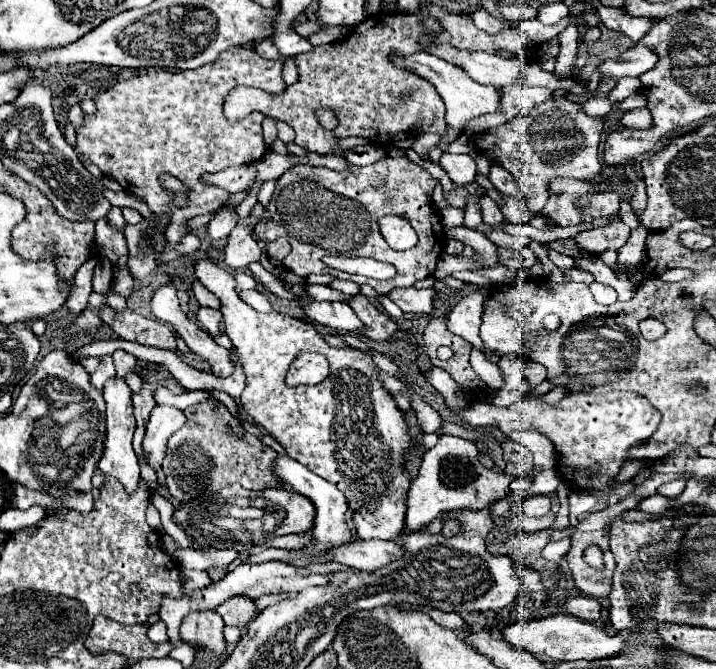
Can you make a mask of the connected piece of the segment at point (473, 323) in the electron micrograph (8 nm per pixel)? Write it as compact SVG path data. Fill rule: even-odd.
M476 288L472 294L464 296L456 306L454 310L446 316L446 324L448 328L466 338L472 346L478 348L482 342L480 336L478 336L478 330L480 330L480 324L482 324L482 306L484 306L484 288Z

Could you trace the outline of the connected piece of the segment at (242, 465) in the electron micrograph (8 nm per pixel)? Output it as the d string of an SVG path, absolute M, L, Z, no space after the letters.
M206 400L196 406L190 406L184 410L186 424L174 432L174 436L168 440L168 454L164 462L164 474L170 494L178 502L194 500L196 496L212 496L220 492L220 488L228 484L240 484L248 490L264 490L264 488L282 488L282 484L276 484L276 476L272 476L272 460L276 460L276 452L264 444L262 452L262 440L248 434L234 416L230 416L228 408L218 400Z

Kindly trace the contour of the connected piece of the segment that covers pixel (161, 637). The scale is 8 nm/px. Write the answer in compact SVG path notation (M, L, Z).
M154 624L154 626L150 626L150 630L148 630L148 638L150 640L154 640L154 642L168 642L168 636L166 636L166 626L164 624Z

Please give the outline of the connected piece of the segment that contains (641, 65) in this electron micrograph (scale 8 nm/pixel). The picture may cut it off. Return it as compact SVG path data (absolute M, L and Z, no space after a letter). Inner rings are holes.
M636 44L634 48L622 52L622 56L606 60L598 66L598 76L600 82L610 80L620 80L620 78L636 78L640 74L644 74L646 70L650 70L656 64L656 54L644 46L644 44Z

